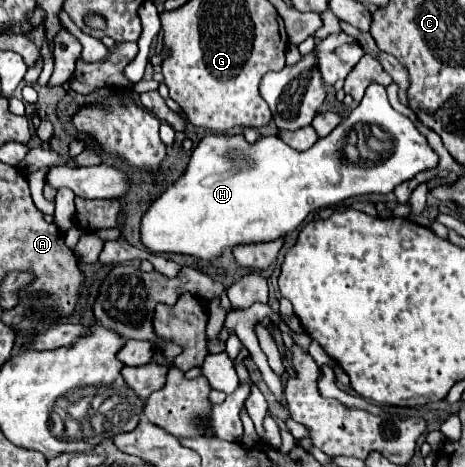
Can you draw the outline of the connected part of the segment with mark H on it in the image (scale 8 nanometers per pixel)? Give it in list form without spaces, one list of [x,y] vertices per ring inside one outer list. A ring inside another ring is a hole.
[[[371,84],[361,104],[333,130],[307,152],[287,146],[281,138],[267,136],[251,146],[239,136],[205,136],[193,150],[187,172],[169,186],[159,200],[151,204],[141,220],[141,240],[151,252],[189,254],[201,260],[217,258],[223,250],[249,242],[271,242],[285,236],[309,216],[309,212],[333,206],[351,196],[389,194],[401,182],[415,178],[419,172],[437,168],[439,156],[429,146],[425,134],[417,130],[413,120],[391,108],[385,88]],[[351,134],[357,134],[355,148],[345,148]]]

